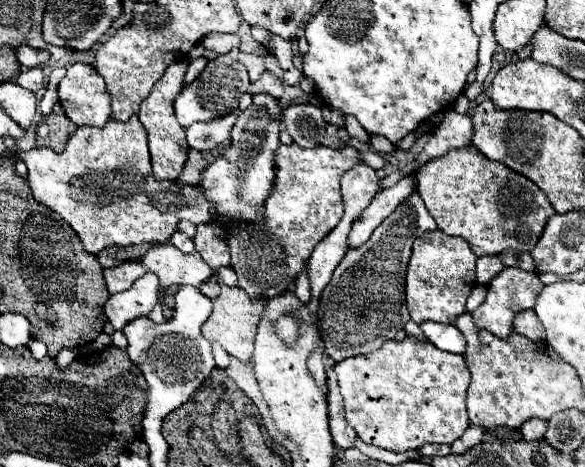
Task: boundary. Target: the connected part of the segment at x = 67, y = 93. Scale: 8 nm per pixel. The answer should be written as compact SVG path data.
M75 63L59 83L59 103L75 125L103 127L111 119L111 97L103 77L87 63Z

